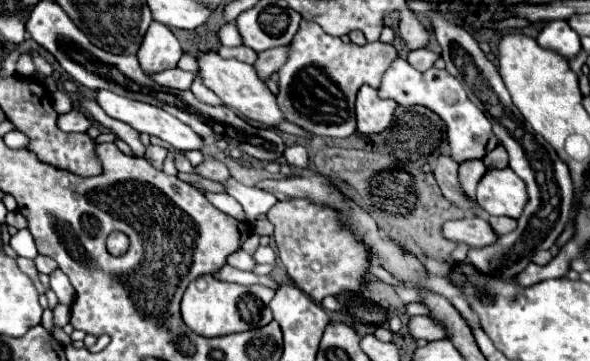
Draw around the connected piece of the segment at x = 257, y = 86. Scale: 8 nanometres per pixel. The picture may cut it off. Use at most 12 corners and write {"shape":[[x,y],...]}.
{"shape":[[213,50],[195,58],[197,74],[229,108],[277,126],[277,98],[251,64]]}

